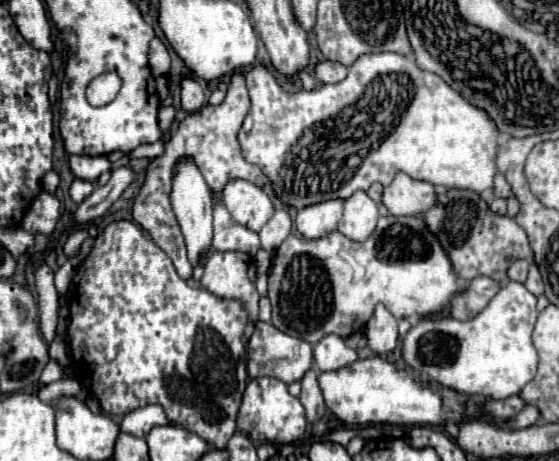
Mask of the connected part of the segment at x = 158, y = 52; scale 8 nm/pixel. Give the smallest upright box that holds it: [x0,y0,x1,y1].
[149,37,171,78]

